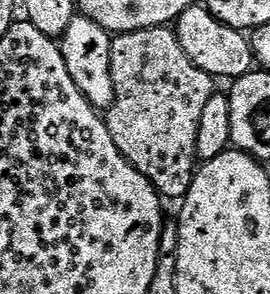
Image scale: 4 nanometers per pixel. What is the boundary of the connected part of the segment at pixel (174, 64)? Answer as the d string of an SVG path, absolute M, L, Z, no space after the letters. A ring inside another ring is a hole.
M163 25L113 36L110 71L114 79L114 103L106 111L106 120L118 151L139 173L150 179L161 198L183 199L196 178L198 123L202 120L202 110L212 98L214 78L202 71L202 67L190 63L190 55L182 51L175 28Z

